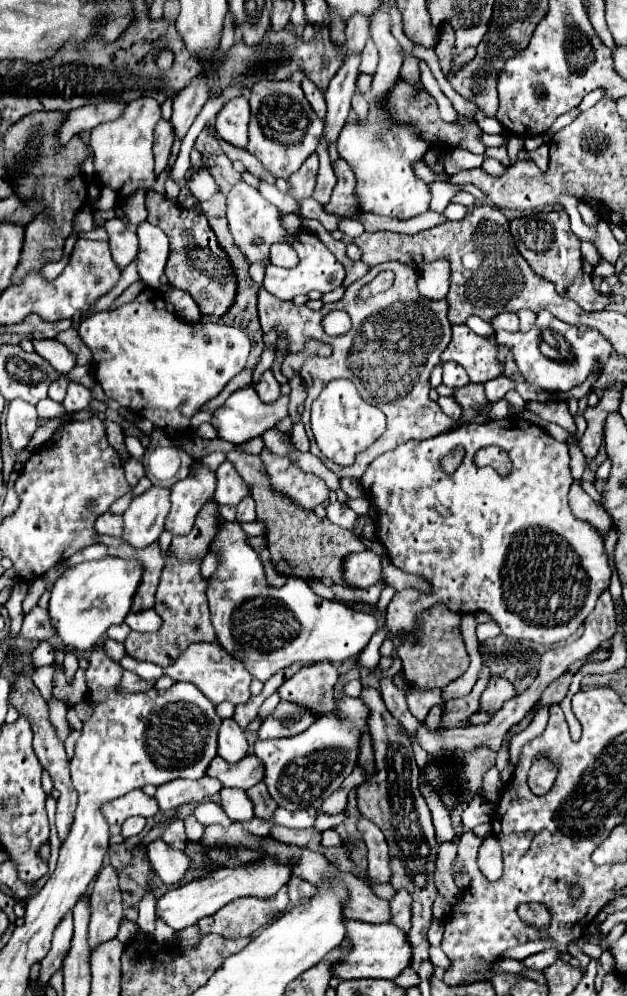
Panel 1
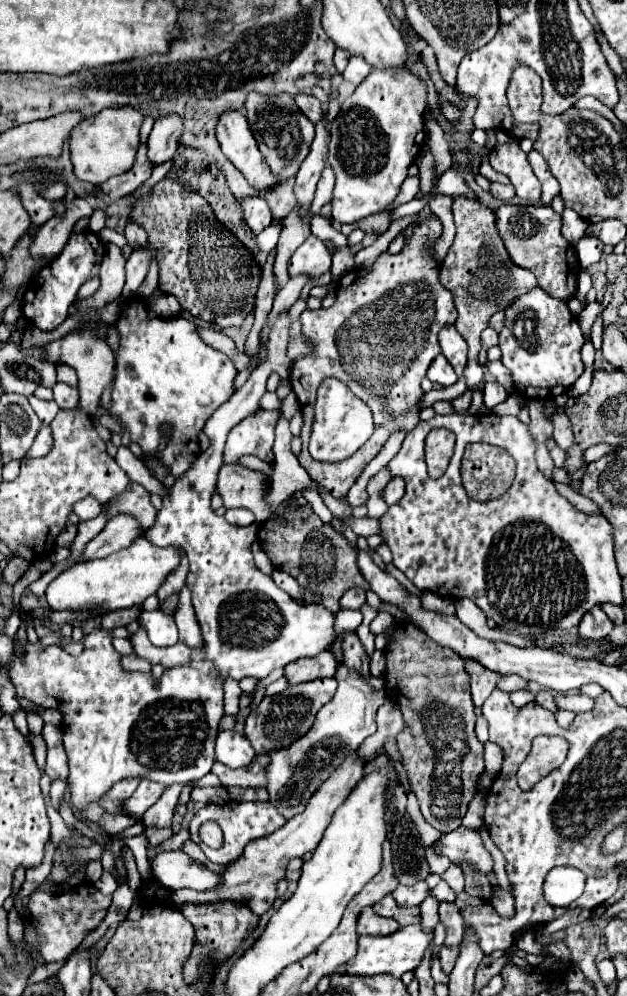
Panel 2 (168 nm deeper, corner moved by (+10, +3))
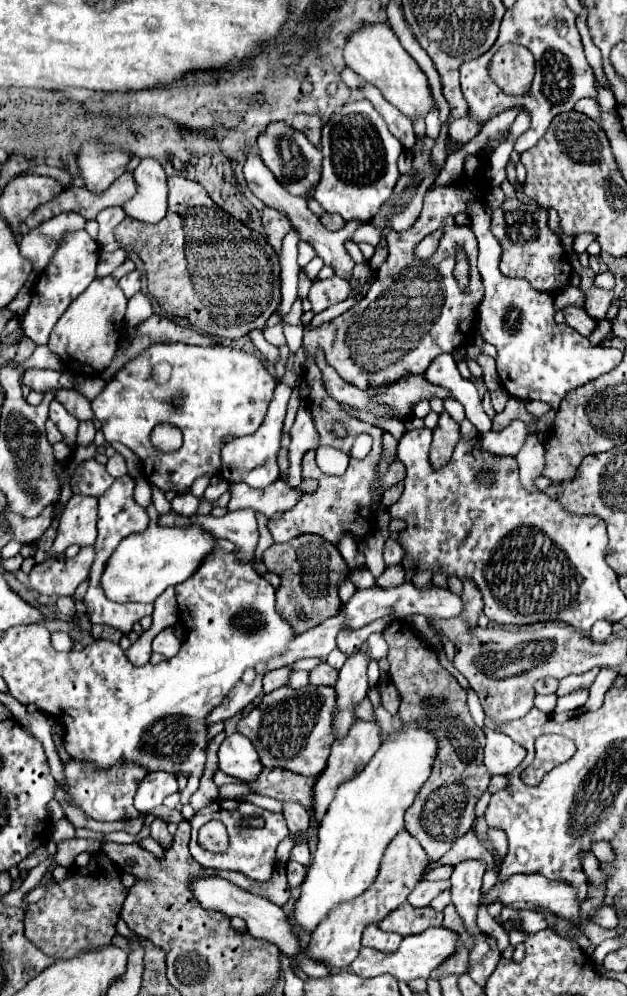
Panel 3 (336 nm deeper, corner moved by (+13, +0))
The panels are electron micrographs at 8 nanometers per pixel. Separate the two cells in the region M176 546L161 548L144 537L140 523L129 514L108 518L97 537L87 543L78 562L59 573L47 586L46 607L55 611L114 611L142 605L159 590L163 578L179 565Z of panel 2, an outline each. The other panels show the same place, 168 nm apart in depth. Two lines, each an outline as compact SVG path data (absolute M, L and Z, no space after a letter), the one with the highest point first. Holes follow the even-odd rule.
M125 513L118 514L116 517L108 518L104 529L87 543L80 560L107 557L111 553L126 549L131 545L132 540L143 536L144 530L140 528L136 518Z
M146 537L132 540L126 549L100 559L78 560L59 573L47 586L46 607L55 611L114 611L142 605L147 597L159 590L163 578L179 565L176 546L161 548Z

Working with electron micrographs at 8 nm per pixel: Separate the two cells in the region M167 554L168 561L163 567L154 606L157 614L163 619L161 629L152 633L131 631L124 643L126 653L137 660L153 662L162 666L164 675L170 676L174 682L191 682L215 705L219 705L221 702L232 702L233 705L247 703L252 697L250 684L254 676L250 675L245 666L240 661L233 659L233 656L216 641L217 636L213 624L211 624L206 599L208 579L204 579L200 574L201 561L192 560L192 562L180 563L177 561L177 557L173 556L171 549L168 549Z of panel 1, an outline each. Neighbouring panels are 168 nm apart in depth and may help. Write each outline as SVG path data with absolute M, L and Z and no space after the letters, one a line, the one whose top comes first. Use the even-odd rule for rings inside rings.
M168 549L167 554L168 561L163 567L154 606L157 614L163 619L161 629L152 633L131 631L124 643L125 651L129 656L141 661L153 662L163 668L173 664L173 661L190 644L217 642L206 599L208 579L204 579L200 574L201 561L180 563L177 557L173 556L171 549Z
M199 642L190 644L168 668L164 675L170 676L174 682L191 682L197 686L215 705L221 702L232 702L233 705L245 704L251 699L250 684L254 676L245 669L238 660L233 659L218 642Z

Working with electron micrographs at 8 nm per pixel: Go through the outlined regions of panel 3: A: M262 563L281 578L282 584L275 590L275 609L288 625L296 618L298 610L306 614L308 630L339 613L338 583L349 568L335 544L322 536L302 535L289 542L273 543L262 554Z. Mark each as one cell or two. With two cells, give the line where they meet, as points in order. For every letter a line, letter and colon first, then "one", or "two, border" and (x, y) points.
A: one

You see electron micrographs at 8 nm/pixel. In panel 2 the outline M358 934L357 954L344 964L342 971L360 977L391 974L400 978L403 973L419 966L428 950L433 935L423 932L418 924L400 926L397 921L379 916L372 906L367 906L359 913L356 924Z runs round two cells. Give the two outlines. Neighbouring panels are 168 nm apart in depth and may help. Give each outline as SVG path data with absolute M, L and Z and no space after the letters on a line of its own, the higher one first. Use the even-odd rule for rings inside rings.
M367 906L359 913L356 924L358 936L390 936L400 929L399 923L388 917L379 916L372 906Z
M418 924L400 926L400 929L390 933L390 936L358 936L357 954L344 964L342 971L360 977L391 974L400 978L403 973L413 972L416 966L419 966L433 940L432 937L432 934L423 932Z

